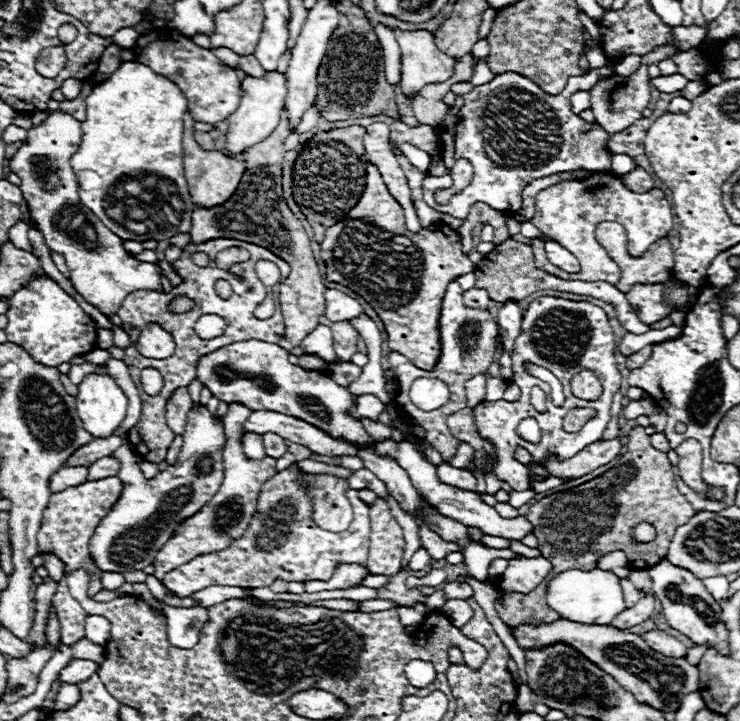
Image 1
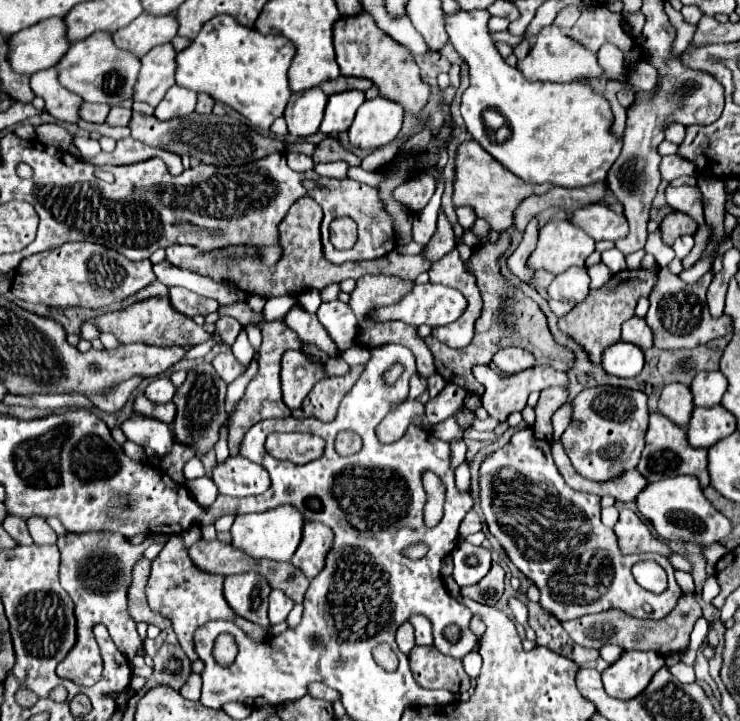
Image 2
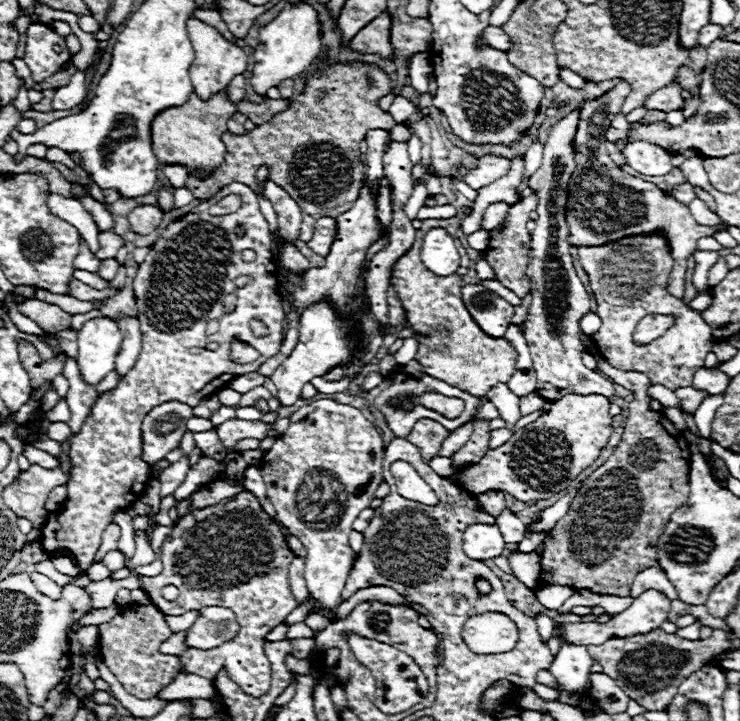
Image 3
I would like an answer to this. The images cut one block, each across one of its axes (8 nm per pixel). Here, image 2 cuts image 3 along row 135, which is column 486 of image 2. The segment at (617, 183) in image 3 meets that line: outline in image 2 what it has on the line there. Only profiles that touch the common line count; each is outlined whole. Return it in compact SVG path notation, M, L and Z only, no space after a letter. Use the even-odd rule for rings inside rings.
M492 564L492 570L480 584L462 588L462 592L466 598L472 598L480 604L496 604L504 592L504 570L500 568L500 564Z

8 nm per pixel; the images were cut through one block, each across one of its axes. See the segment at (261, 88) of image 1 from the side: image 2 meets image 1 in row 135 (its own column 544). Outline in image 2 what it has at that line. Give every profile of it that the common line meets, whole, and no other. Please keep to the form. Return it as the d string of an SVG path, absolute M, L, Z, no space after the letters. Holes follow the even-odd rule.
M568 220L548 222L540 230L538 244L526 264L532 272L546 270L550 274L560 274L570 266L584 266L592 252L594 240L580 232L574 224Z

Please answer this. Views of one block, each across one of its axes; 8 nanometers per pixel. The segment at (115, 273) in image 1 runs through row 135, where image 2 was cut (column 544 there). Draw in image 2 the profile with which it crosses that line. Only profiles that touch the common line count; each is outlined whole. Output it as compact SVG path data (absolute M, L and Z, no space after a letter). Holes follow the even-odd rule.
M546 26L538 32L530 54L518 62L518 70L528 82L576 82L582 78L602 76L602 68L596 62L596 54L588 52L580 44L572 42L560 28Z

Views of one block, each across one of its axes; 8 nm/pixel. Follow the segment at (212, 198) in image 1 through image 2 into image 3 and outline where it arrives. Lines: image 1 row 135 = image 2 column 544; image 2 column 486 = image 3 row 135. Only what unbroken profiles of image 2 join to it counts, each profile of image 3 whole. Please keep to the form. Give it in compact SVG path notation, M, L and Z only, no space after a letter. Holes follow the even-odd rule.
M222 90L206 102L192 94L188 104L160 112L152 122L152 150L160 164L180 164L186 166L190 174L208 178L224 162L226 146L222 142L222 134L228 130L226 124L236 110L238 108L226 100L226 90Z

